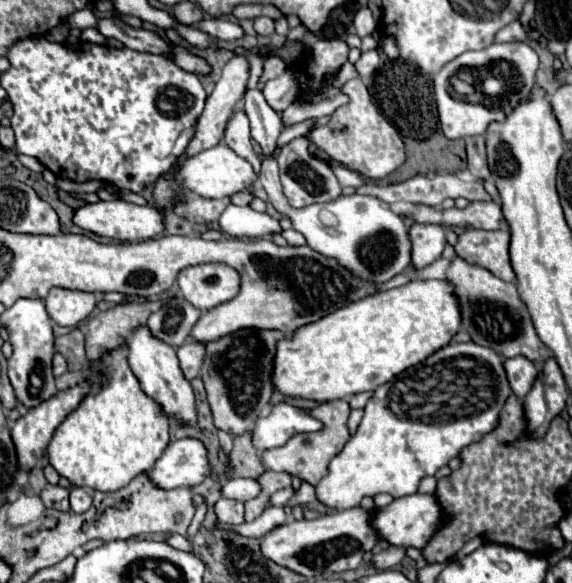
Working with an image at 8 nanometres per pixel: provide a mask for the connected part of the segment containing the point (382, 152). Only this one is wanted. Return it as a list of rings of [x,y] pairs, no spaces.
[[[361,80],[347,82],[341,92],[349,94],[349,104],[337,108],[327,126],[315,128],[309,134],[311,142],[325,150],[333,160],[367,178],[385,178],[405,162],[405,150],[399,132],[381,116],[377,106],[371,102],[367,86]]]

